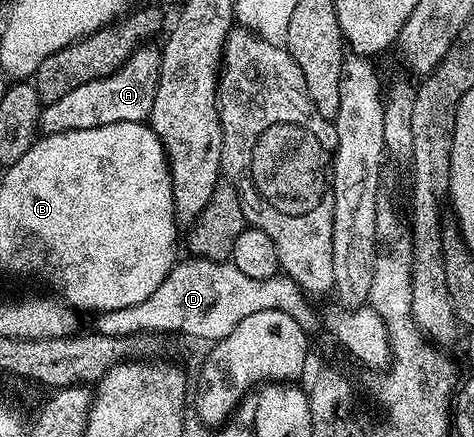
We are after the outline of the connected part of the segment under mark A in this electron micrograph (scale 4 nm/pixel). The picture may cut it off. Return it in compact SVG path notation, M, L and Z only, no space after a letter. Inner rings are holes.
M153 47L136 49L110 77L83 83L83 87L75 87L75 91L67 91L63 99L48 102L41 111L40 132L48 135L103 127L107 123L148 122L149 112L155 103L161 66L160 52L156 48L149 48Z

